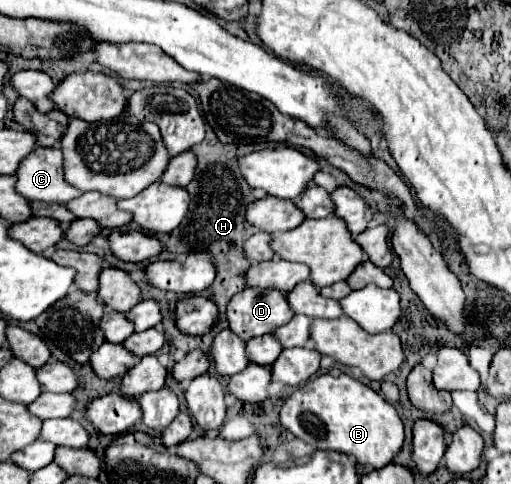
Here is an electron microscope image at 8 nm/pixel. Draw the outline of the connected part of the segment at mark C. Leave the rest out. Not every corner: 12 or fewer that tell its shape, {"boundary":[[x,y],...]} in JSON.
{"boundary":[[58,147],[20,161],[16,191],[28,201],[68,203]]}

